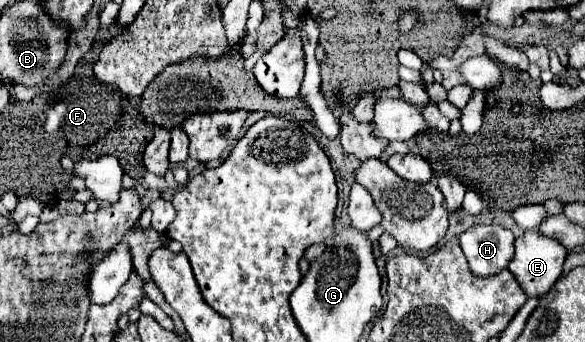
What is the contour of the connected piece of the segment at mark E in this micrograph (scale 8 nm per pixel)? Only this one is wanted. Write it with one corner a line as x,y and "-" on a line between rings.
525,231
525,235
515,239
515,255
509,261
509,271
515,275
515,279
519,281
523,291
527,291
529,297
537,297
537,295
545,295
555,285
555,281
563,271
565,257
567,257
567,249
559,241
539,235
537,231

